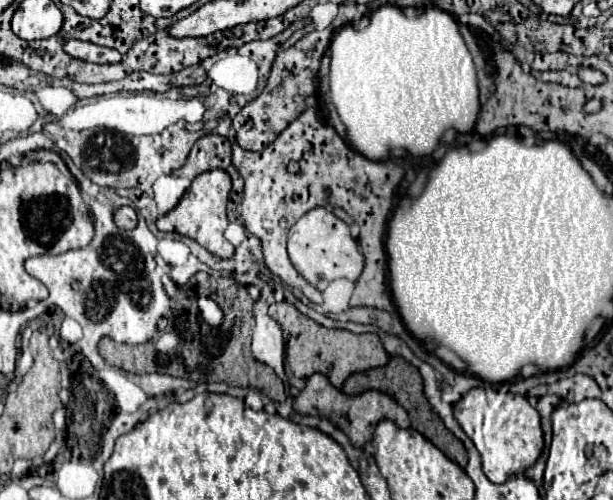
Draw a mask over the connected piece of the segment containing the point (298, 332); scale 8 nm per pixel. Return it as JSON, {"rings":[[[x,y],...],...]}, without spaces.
{"rings":[[[281,301],[269,307],[269,315],[283,327],[285,335],[285,373],[289,381],[295,379],[307,379],[313,373],[329,373],[331,371],[331,383],[341,389],[343,381],[357,371],[367,371],[373,367],[381,367],[389,361],[387,351],[383,349],[383,343],[377,333],[351,333],[345,329],[327,329],[319,325],[317,321],[305,317],[295,309],[295,305]]]}

